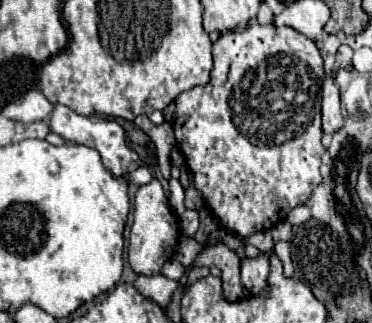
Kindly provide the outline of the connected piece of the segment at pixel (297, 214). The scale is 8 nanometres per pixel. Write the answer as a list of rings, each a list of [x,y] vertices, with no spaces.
[[[301,204],[301,206],[293,208],[293,210],[287,214],[287,220],[289,220],[291,224],[301,224],[301,222],[305,222],[305,220],[309,220],[309,218],[311,218],[311,214],[309,214],[309,206],[307,206],[307,204]]]

